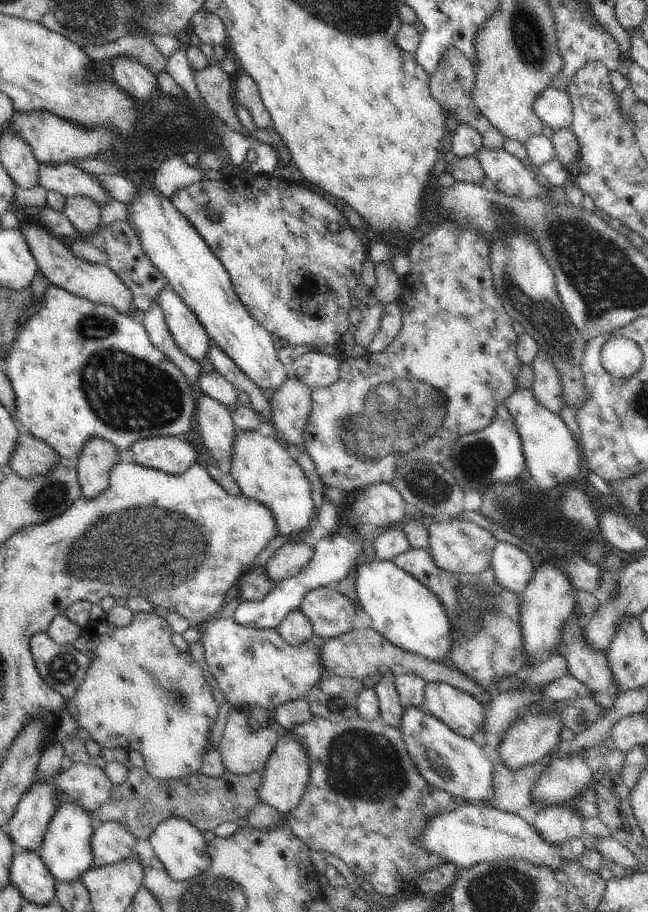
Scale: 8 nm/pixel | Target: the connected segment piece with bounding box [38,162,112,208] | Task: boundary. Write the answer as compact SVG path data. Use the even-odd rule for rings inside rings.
M39 164L39 172L39 186L48 192L60 192L66 198L84 196L94 200L100 208L112 200L98 184L96 174L88 174L73 164Z

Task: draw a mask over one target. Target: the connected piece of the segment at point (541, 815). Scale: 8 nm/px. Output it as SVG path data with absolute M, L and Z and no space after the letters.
M556 804L540 811L534 820L534 830L552 844L562 844L583 834L586 820L572 806Z

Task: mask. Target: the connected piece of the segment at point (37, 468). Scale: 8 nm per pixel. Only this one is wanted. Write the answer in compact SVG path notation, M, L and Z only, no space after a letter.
M25 430L18 436L12 454L14 456L8 462L9 472L18 474L26 480L48 474L61 459L50 444L31 436Z

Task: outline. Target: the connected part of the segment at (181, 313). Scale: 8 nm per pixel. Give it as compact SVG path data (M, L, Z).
M169 287L159 292L158 304L162 308L166 325L176 346L186 356L201 364L206 357L211 339L194 312Z

